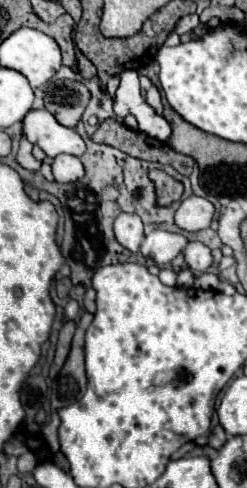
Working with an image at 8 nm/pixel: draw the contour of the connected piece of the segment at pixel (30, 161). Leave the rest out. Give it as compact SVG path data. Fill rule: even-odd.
M21 140L21 148L19 148L19 152L17 152L17 164L23 166L25 170L29 170L29 172L37 172L37 170L41 168L41 162L33 158L31 148L33 148L33 146L31 146L27 140Z

